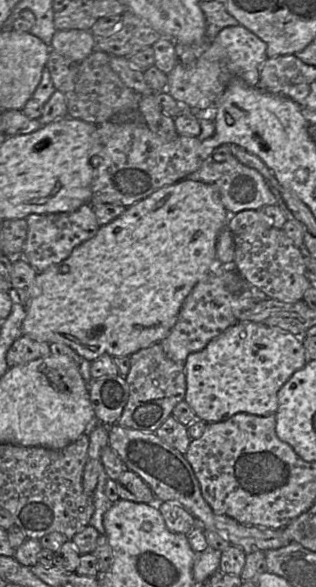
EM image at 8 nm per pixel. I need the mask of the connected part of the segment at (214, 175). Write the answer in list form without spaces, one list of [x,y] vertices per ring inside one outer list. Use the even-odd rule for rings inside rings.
[[[231,155],[221,163],[213,160],[204,160],[201,167],[189,174],[185,179],[215,186],[223,206],[231,215],[244,210],[260,210],[264,206],[277,204],[277,200],[264,177],[257,170],[240,163],[234,155]]]

